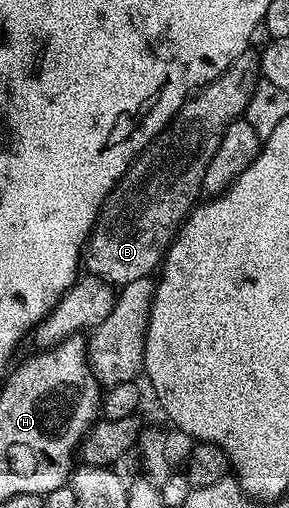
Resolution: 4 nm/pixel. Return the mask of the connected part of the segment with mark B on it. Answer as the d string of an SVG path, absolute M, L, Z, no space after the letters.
M248 50L242 52L212 84L198 89L180 106L179 113L172 118L171 123L135 157L126 174L105 198L81 257L90 275L122 286L137 282L137 278L151 276L162 265L167 247L179 231L179 225L187 219L187 213L200 199L205 170L209 170L209 161L213 154L217 154L217 146L221 146L221 138L229 122L240 119L246 113L260 83L259 52Z

